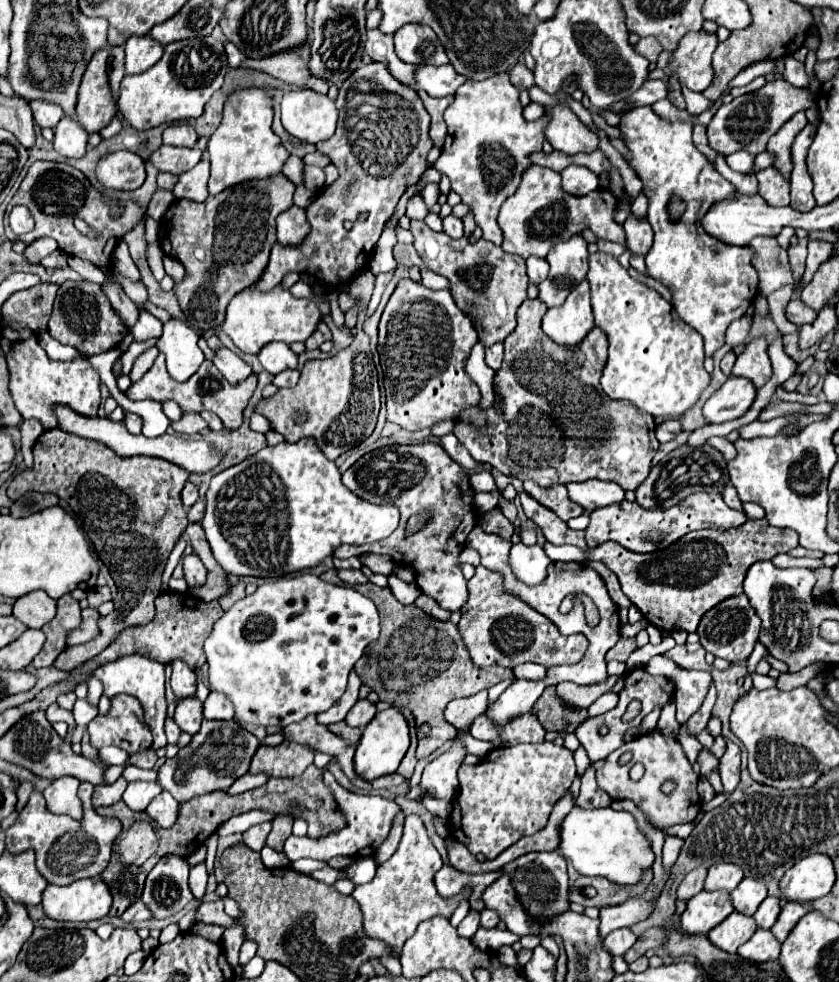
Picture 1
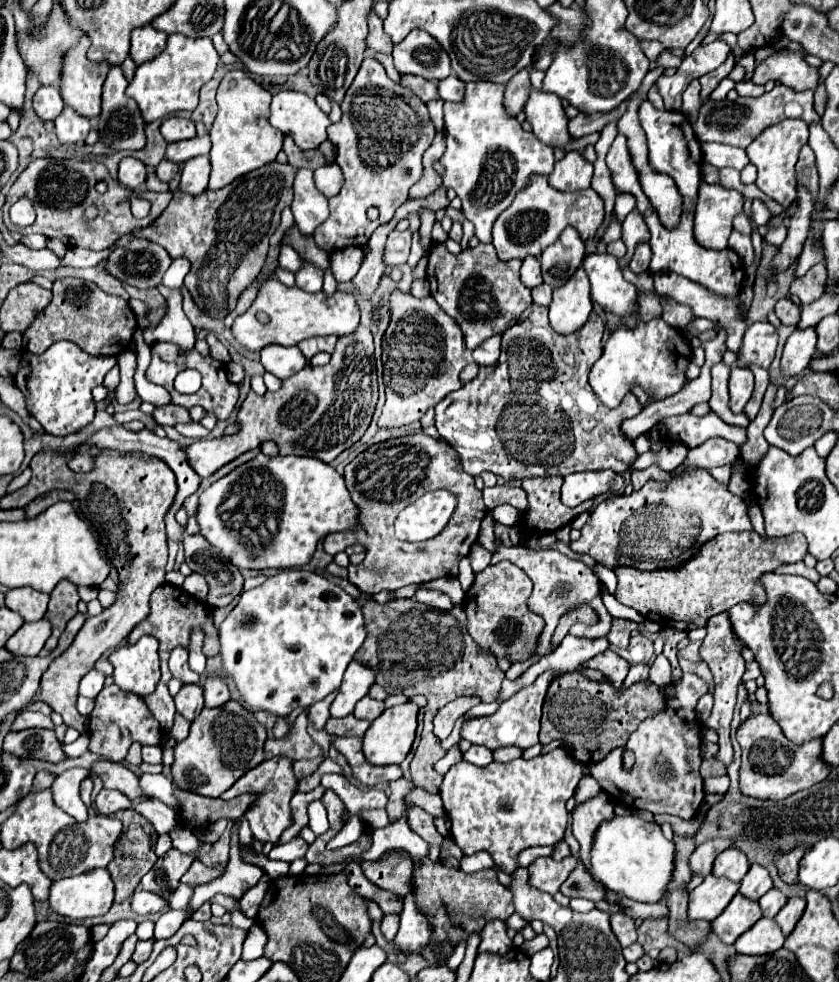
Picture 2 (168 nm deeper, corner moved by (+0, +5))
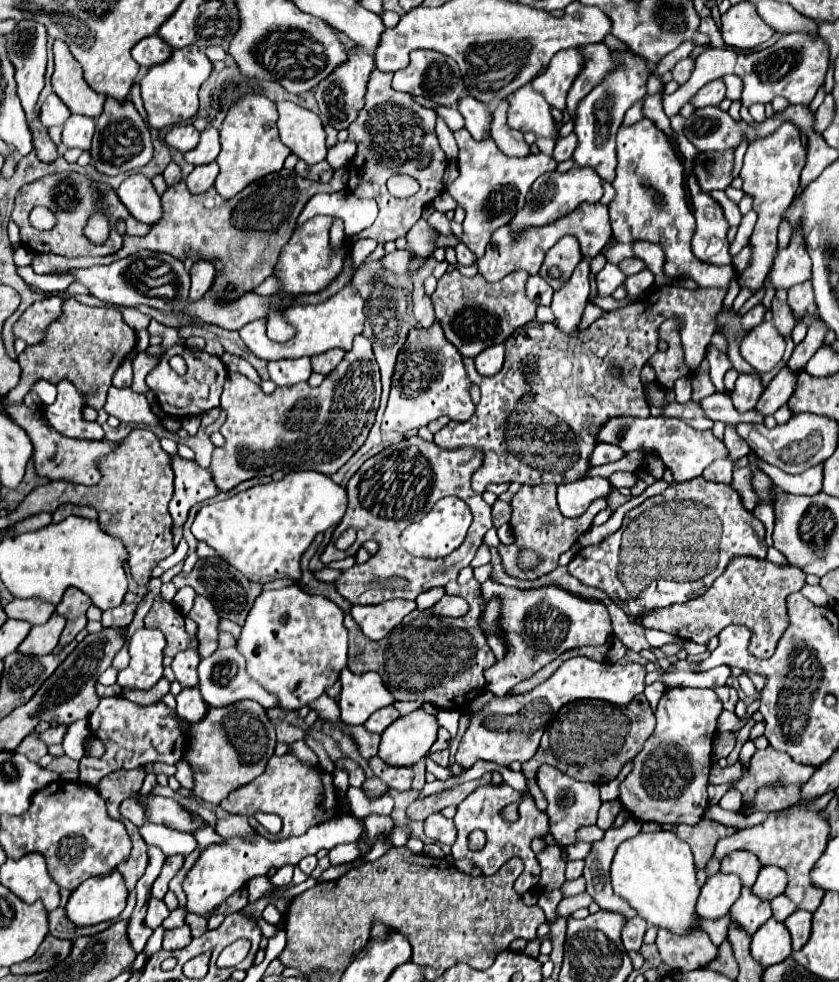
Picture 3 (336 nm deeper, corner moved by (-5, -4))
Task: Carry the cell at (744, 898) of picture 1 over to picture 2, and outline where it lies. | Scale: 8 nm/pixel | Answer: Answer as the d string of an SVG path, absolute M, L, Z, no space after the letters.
M750 865L750 871L740 881L740 893L752 901L758 901L766 891L772 889L772 879L762 865Z

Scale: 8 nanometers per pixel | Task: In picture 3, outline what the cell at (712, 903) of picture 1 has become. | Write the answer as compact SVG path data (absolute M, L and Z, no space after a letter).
M721 870L709 876L701 888L697 900L697 914L707 920L717 920L729 914L731 906L739 898L741 880L735 874L723 874Z

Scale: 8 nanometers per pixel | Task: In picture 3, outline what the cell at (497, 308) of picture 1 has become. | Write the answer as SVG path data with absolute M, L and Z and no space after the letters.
M457 270L445 272L431 296L435 320L441 324L445 338L463 356L475 358L485 348L505 342L517 328L533 322L537 304L525 296L527 278L529 274L525 274L525 270L517 270L505 276L501 282L489 284L481 274L465 278Z

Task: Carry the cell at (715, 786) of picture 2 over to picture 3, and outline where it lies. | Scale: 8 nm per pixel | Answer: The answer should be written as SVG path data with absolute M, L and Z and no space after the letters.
M731 788L721 800L719 800L719 806L723 808L723 810L731 810L731 812L737 812L739 808L741 808L741 792L739 790L735 790L735 788Z

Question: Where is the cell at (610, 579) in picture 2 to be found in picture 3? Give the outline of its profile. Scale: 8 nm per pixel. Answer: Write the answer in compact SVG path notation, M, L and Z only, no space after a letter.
M645 630L645 636L647 636L647 640L653 648L663 648L663 646L669 646L669 644L683 644L685 642L679 636L665 634L665 632L659 632L659 630Z

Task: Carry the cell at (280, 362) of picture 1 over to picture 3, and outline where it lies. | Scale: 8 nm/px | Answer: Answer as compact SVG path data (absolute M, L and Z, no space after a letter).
M309 358L269 362L269 376L277 386L293 386L299 382L307 382L311 376L311 362Z

